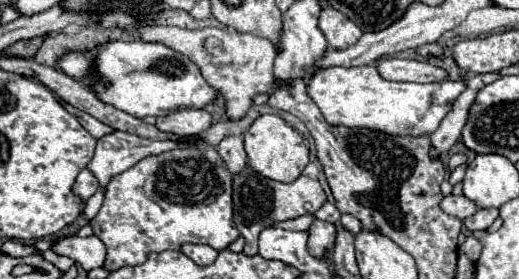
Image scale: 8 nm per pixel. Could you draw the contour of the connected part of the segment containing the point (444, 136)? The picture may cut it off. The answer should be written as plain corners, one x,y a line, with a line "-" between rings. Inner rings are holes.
485,73
485,75
475,75
471,81
467,81
467,89
455,99
455,105
447,113
447,117
441,121
441,127
429,137
431,139
431,149
429,149
431,159
439,159
443,153
451,151
451,147
461,137
461,129
467,121
467,109
471,107
471,99
483,85
489,85
497,81
499,77
501,73

